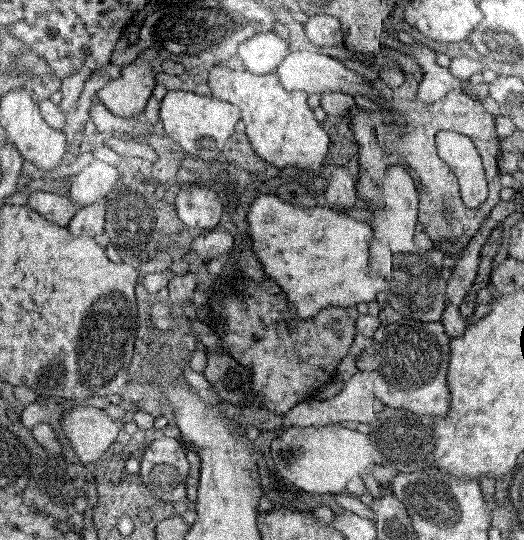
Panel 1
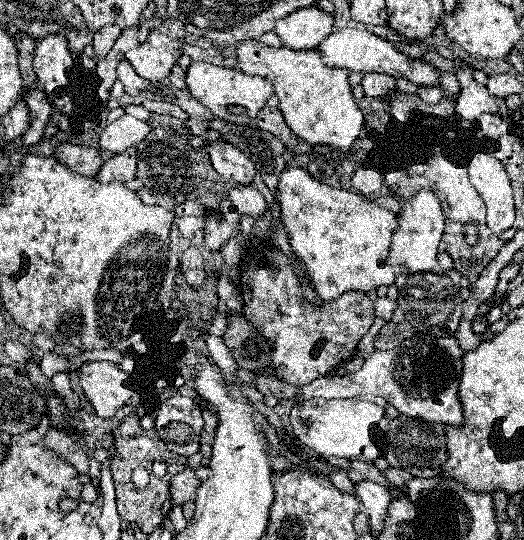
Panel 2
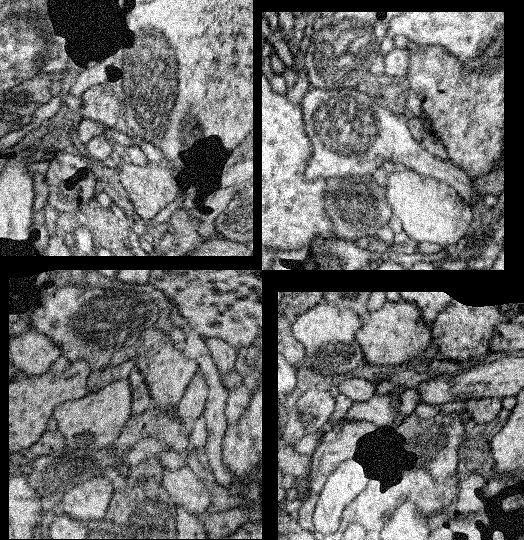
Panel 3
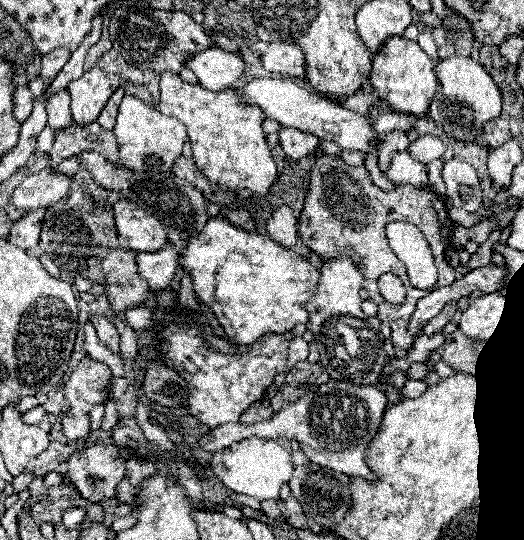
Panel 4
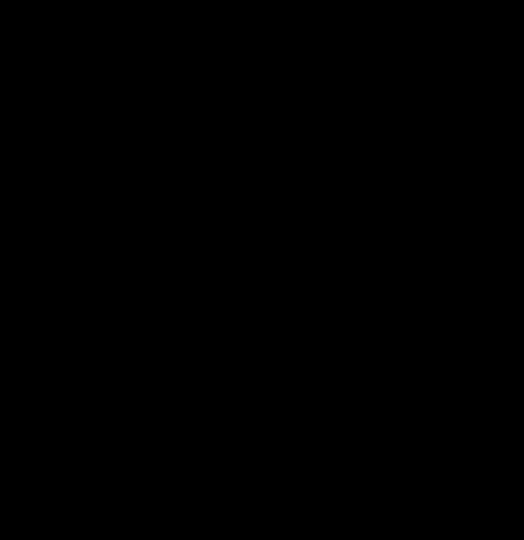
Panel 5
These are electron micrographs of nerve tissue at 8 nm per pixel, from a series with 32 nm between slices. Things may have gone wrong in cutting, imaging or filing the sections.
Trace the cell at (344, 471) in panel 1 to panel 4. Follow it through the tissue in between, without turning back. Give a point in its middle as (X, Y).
(257, 467)

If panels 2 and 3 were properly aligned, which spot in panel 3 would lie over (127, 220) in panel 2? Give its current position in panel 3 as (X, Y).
(166, 16)

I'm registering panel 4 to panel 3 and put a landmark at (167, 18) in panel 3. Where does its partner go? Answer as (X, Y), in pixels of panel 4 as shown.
(33, 289)

